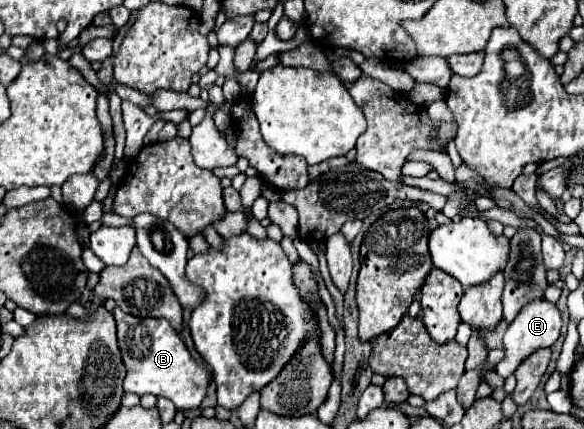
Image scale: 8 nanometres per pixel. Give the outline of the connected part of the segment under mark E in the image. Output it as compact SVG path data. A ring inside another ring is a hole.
M543 299L543 301L531 301L529 305L525 305L525 309L521 309L521 313L509 325L509 329L507 329L507 333L503 337L505 359L495 367L495 371L503 379L507 379L517 369L517 365L525 357L529 357L533 351L537 351L539 347L551 347L559 339L559 329L561 329L561 313L559 313L557 305L549 303L547 299Z

